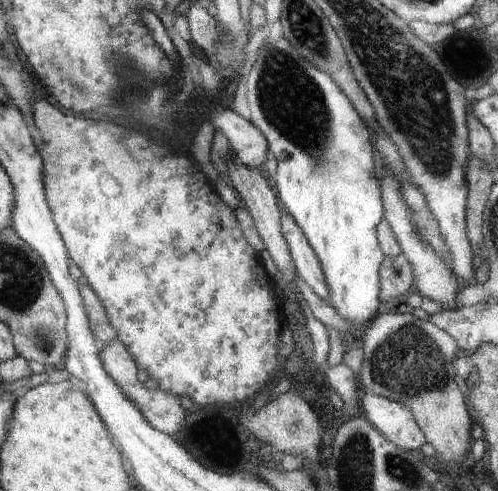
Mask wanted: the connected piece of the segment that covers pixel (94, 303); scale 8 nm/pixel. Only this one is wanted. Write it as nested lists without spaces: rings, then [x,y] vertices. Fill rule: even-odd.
[[[86,283],[78,284],[78,290],[80,290],[80,296],[82,296],[84,308],[86,308],[86,316],[88,316],[88,324],[90,324],[92,334],[101,344],[112,342],[114,338],[117,338],[117,334],[112,324],[110,324],[110,320],[108,320],[102,302],[90,288],[90,285]]]

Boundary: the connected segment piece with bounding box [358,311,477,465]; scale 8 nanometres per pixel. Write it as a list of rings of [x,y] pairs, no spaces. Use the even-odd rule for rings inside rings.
[[[384,313],[376,315],[370,322],[364,336],[364,360],[358,382],[365,393],[380,395],[407,406],[414,415],[416,424],[420,426],[426,443],[432,444],[436,450],[433,460],[439,465],[449,462],[465,462],[470,444],[477,431],[471,426],[468,412],[468,399],[458,375],[454,373],[452,362],[456,359],[458,345],[450,334],[444,332],[432,322],[424,321],[412,313]]]

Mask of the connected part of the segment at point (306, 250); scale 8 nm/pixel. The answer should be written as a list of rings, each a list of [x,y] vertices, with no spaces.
[[[286,211],[280,212],[280,226],[282,226],[282,234],[288,243],[288,250],[297,274],[310,286],[314,294],[318,294],[324,302],[328,303],[328,284],[326,284],[320,261],[308,244],[306,236]]]

